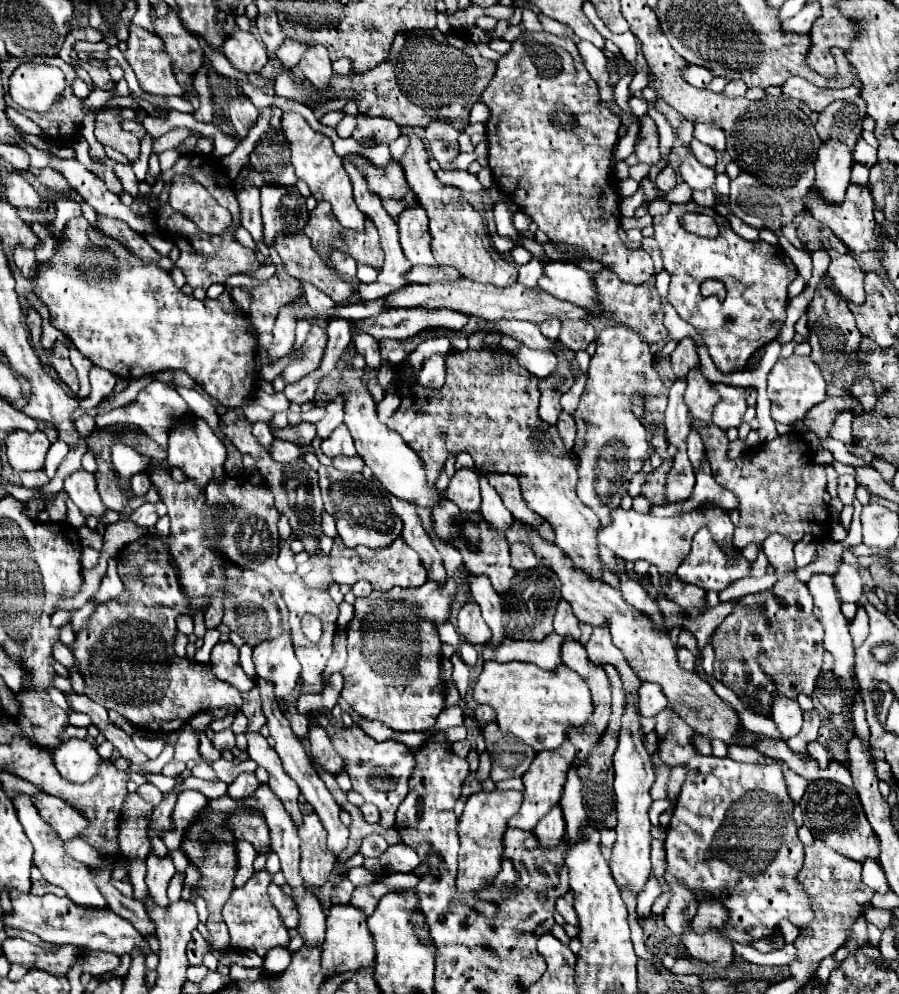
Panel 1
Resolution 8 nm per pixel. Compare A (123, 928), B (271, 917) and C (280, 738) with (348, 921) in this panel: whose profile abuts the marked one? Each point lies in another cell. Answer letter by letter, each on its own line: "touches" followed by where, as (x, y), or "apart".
A: apart
B: apart
C: apart

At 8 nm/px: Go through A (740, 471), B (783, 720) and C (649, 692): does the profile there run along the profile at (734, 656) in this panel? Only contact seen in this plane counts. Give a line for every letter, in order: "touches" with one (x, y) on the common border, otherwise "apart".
A: touches (781, 534)
B: touches (776, 696)
C: apart

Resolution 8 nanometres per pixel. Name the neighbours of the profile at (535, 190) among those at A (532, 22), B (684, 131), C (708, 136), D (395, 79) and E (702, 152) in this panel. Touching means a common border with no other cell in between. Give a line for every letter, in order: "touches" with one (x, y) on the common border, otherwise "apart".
A: touches (533, 31)
B: apart
C: apart
D: touches (489, 81)
E: apart

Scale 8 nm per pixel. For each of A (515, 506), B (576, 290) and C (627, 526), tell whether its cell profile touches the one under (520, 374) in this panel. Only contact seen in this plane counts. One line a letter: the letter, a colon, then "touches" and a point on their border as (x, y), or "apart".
A: touches (521, 490)
B: apart
C: touches (597, 536)

